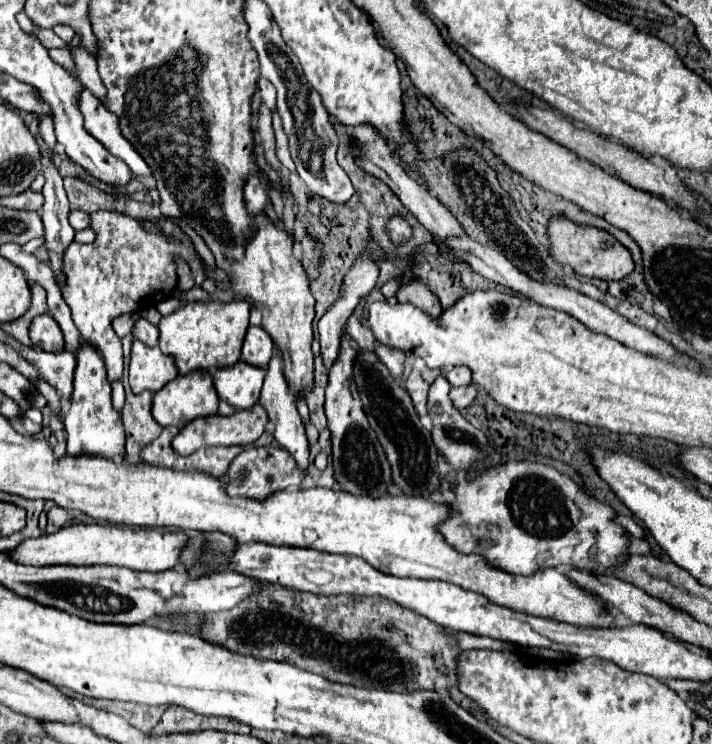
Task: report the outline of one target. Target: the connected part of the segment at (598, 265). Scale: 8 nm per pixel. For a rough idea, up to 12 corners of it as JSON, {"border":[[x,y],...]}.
{"border":[[566,216],[548,222],[550,254],[576,274],[622,280],[630,252]]}

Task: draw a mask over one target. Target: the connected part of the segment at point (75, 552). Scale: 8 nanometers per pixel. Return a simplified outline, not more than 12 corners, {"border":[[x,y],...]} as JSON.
{"border":[[72,524],[10,552],[20,564],[162,572],[188,536]]}

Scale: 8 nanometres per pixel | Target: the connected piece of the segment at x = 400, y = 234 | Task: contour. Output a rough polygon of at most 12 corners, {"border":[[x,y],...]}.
{"border":[[392,216],[386,234],[400,246],[412,238],[412,228],[402,216]]}

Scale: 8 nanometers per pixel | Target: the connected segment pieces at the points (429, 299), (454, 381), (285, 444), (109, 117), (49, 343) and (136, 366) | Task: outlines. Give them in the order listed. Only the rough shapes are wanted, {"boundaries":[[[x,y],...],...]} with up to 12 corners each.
{"boundaries":[[[414,278],[398,290],[402,304],[414,304],[438,318],[442,306],[428,286]],[[454,366],[446,372],[452,386],[472,382],[472,372],[466,366]],[[272,356],[260,394],[274,440],[308,468],[308,440],[294,396]],[[84,90],[80,112],[86,130],[134,176],[150,166],[120,134],[118,118]],[[50,314],[32,320],[30,340],[46,352],[64,348],[62,330]],[[132,344],[128,380],[134,394],[160,390],[178,376],[158,346]]]}

